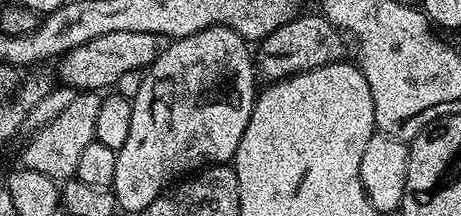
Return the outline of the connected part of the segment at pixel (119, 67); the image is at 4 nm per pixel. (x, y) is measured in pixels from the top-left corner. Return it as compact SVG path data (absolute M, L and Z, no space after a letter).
M109 32L109 36L97 36L68 51L58 65L60 64L59 70L63 73L62 81L72 86L76 92L103 92L114 87L115 82L125 76L125 72L146 71L160 51L161 39L158 34Z

